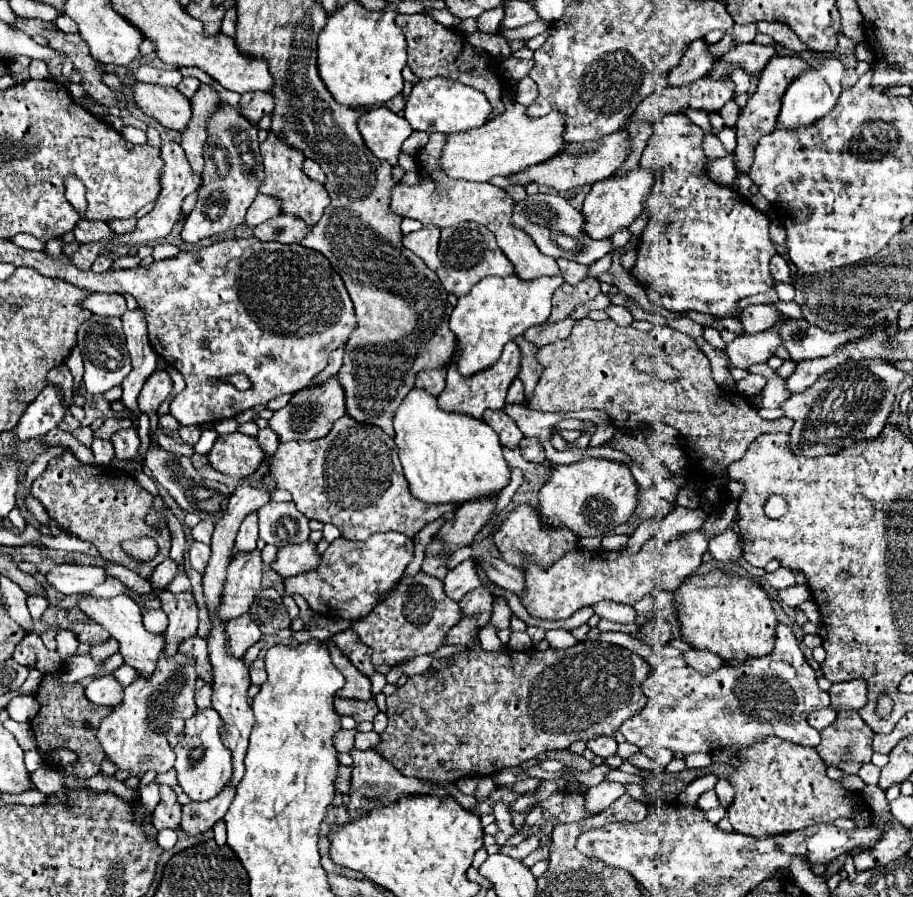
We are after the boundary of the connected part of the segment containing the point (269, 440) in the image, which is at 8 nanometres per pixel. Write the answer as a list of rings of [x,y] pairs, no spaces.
[[[267,427],[267,429],[261,429],[259,435],[257,435],[257,439],[259,439],[259,445],[263,447],[263,451],[265,451],[267,455],[275,453],[277,447],[279,447],[279,435],[275,435],[269,427]]]

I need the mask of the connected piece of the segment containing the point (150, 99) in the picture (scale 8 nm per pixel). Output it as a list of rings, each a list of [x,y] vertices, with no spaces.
[[[135,83],[135,101],[163,127],[183,131],[191,121],[191,101],[175,87],[159,87],[149,83]]]

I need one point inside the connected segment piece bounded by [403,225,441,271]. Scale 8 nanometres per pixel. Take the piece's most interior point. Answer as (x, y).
(424, 242)

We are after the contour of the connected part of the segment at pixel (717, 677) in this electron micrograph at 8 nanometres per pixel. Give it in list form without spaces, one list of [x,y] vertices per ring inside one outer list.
[[[777,625],[773,653],[769,655],[727,661],[711,673],[697,673],[693,667],[675,667],[659,675],[649,673],[641,689],[647,696],[645,707],[627,719],[619,731],[639,749],[665,747],[683,755],[715,753],[729,745],[743,749],[767,735],[815,747],[821,737],[807,723],[807,715],[829,705],[829,693],[817,687],[815,671],[805,661],[787,625]]]

